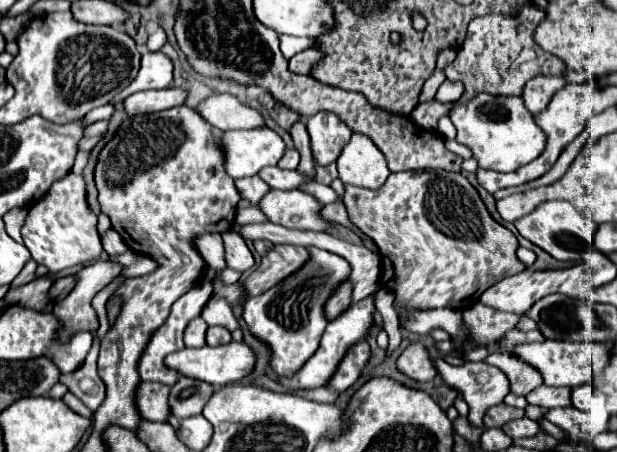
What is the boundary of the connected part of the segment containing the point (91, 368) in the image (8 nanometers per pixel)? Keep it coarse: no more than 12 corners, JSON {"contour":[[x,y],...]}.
{"contour":[[100,339],[92,349],[82,367],[60,375],[92,411],[104,401],[106,387],[96,371]]}

